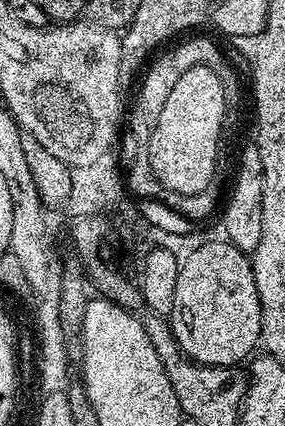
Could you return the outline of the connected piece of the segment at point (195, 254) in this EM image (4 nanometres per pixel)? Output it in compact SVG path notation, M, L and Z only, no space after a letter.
M204 242L197 250L192 250L180 263L178 285L174 287L174 304L170 321L172 331L178 340L180 349L201 366L231 366L247 359L260 341L260 301L258 288L254 284L251 257L240 250L233 242Z

